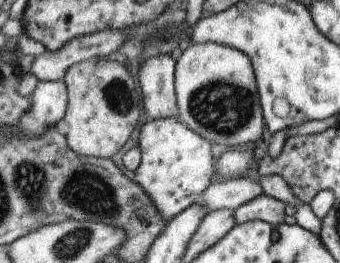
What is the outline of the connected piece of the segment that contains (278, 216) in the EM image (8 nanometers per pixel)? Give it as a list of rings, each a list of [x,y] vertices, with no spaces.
[[[261,193],[253,200],[238,206],[233,211],[234,222],[241,224],[245,221],[260,220],[268,222],[273,228],[284,222],[284,206],[280,200]]]

